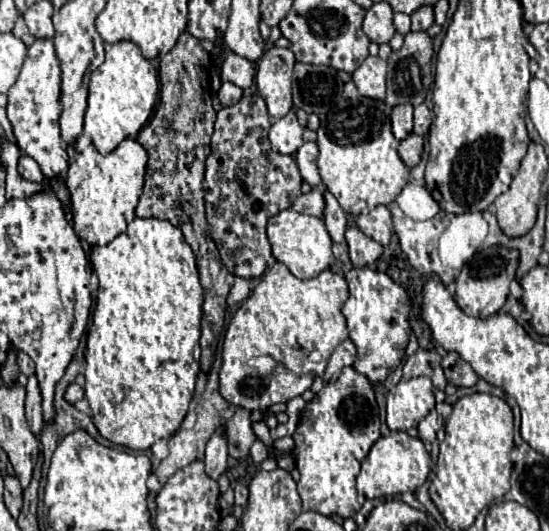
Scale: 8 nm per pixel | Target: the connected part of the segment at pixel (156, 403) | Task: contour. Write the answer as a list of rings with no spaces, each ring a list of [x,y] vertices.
[[[136,217],[128,229],[126,229],[128,239],[114,239],[108,245],[102,247],[94,247],[92,249],[92,257],[90,263],[94,267],[94,271],[98,273],[100,285],[96,293],[96,307],[94,307],[94,315],[92,315],[92,327],[88,331],[86,342],[85,362],[86,362],[86,399],[90,403],[92,409],[92,421],[98,429],[98,433],[108,439],[114,445],[122,445],[134,451],[146,451],[152,447],[152,443],[156,443],[158,439],[168,439],[182,423],[182,419],[188,413],[188,405],[194,397],[194,390],[196,386],[196,377],[200,373],[200,361],[198,361],[198,341],[200,341],[200,317],[202,317],[202,301],[204,301],[204,291],[202,285],[198,281],[198,271],[196,271],[196,261],[194,261],[194,253],[190,249],[190,245],[186,243],[182,231],[178,227],[174,227],[168,221],[162,219],[140,219]]]

